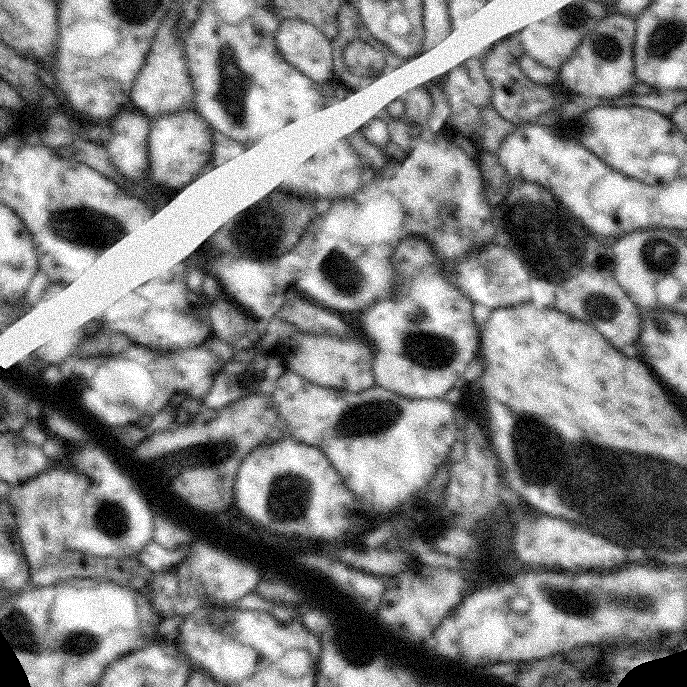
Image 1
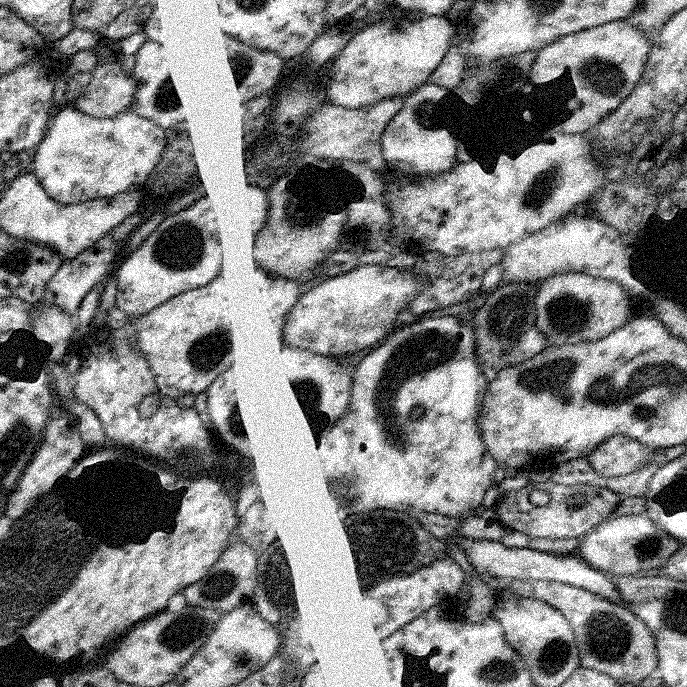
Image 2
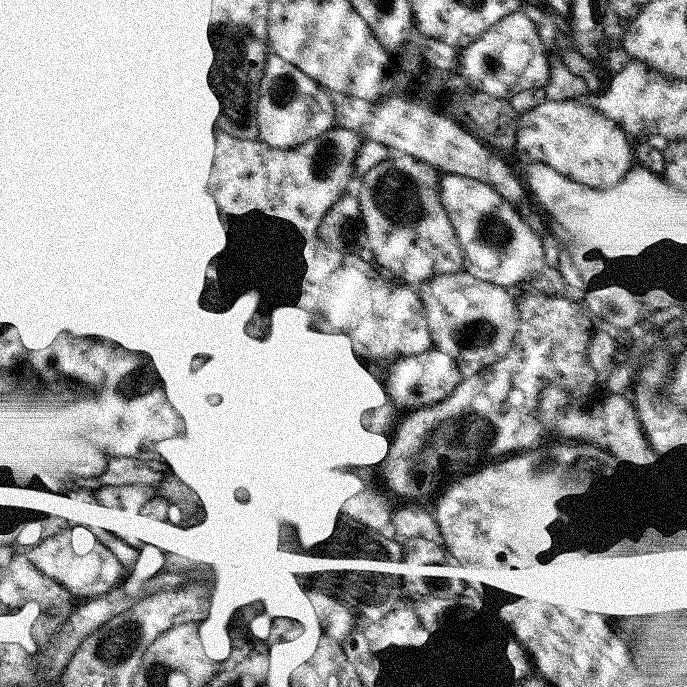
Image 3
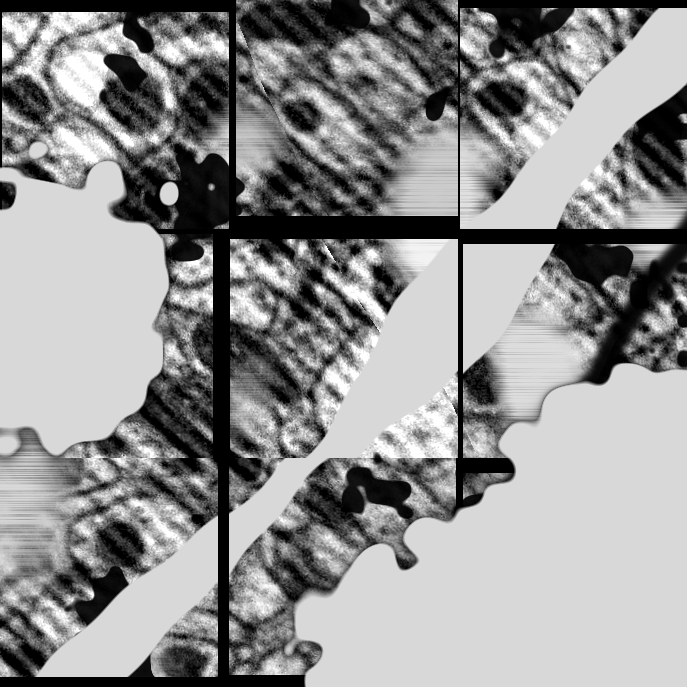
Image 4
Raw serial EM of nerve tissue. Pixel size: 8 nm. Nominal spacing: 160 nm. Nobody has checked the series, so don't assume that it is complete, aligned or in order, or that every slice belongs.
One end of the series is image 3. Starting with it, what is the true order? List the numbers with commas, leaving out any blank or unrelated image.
3, 2, 1, 4

